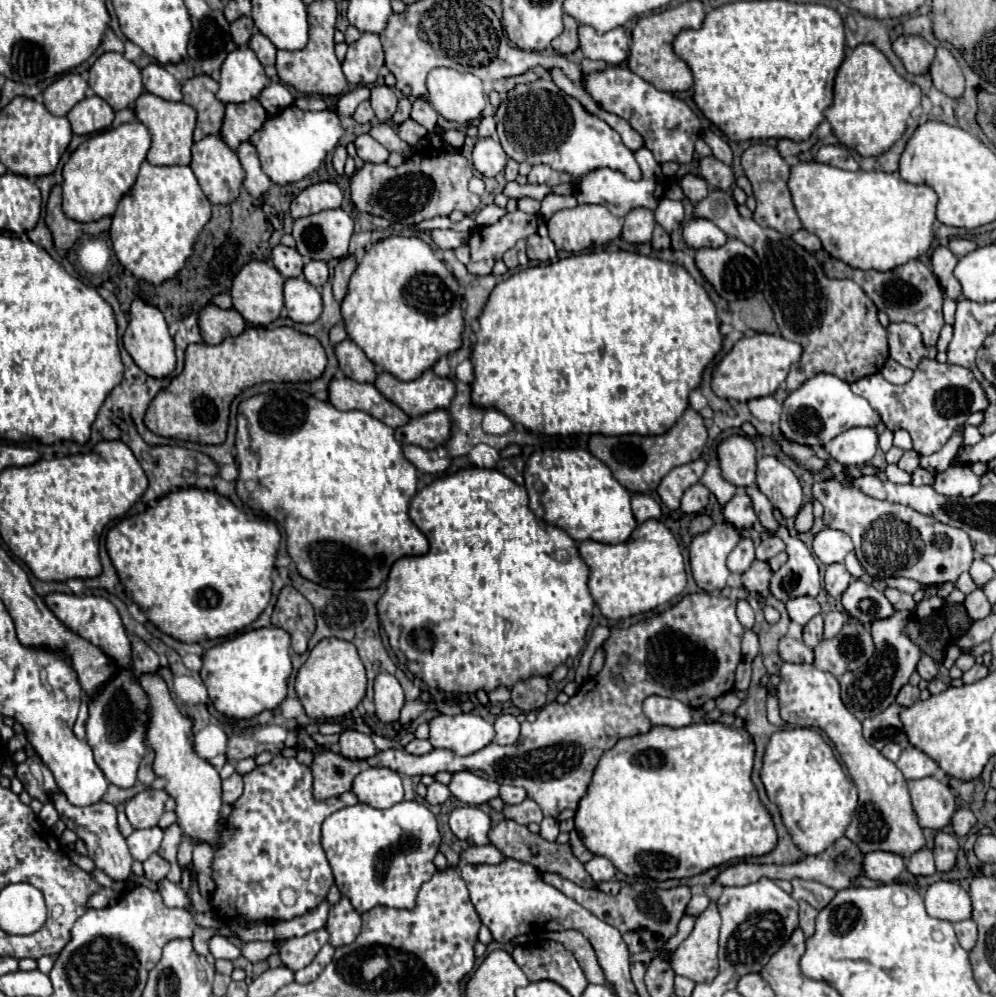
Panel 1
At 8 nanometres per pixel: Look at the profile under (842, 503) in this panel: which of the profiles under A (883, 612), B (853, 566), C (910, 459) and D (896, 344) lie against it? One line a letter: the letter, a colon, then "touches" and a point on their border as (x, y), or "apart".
A: touches (872, 582)
B: touches (859, 563)
C: apart
D: apart

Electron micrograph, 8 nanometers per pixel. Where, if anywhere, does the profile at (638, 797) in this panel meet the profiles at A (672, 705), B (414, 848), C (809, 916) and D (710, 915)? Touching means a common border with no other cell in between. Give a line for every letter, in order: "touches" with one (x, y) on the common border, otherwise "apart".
A: touches (672, 726)
B: apart
C: apart
D: apart

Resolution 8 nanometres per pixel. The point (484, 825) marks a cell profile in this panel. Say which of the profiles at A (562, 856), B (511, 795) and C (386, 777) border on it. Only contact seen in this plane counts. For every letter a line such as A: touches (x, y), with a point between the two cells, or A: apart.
A: touches (488, 833)
B: apart
C: apart

